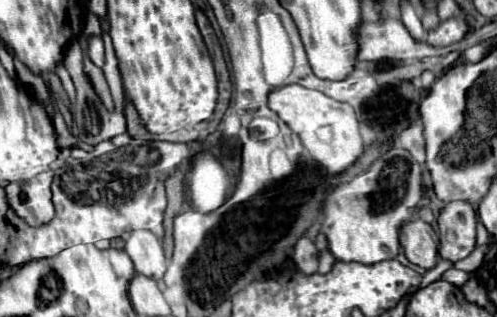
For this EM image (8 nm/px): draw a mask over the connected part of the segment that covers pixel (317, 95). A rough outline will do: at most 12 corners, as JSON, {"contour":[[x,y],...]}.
{"contour":[[300,84],[268,94],[330,174],[364,152],[356,114]]}

